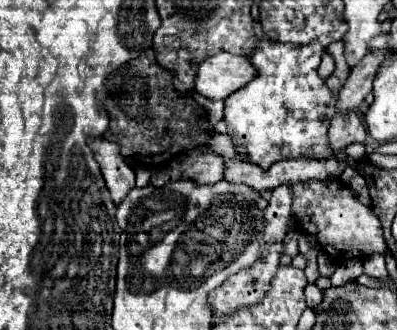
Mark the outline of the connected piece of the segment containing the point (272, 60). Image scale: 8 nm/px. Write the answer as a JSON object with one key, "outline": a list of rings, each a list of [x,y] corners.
{"outline":[[[257,38],[255,48],[249,56],[251,64],[257,68],[257,76],[245,84],[241,90],[233,92],[225,98],[225,122],[229,128],[229,136],[235,140],[239,154],[243,154],[249,162],[259,164],[267,170],[275,160],[285,158],[331,158],[333,152],[327,140],[327,128],[335,114],[337,96],[329,92],[325,82],[319,78],[317,68],[325,54],[325,46],[319,40],[311,40],[311,44],[283,44],[267,38]]]}

